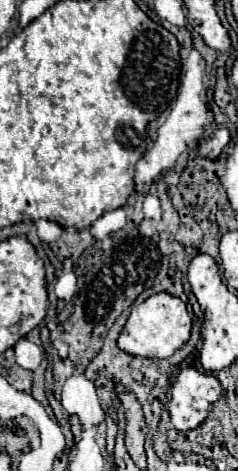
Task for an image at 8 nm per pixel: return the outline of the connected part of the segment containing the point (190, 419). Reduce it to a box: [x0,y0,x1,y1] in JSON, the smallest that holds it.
[169,367,221,431]

